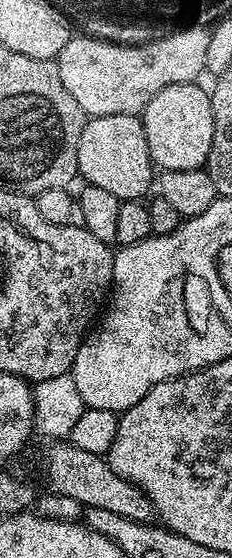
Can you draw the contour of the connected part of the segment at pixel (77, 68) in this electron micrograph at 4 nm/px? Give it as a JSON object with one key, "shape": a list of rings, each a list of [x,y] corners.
{"shape":[[[206,27],[184,28],[170,33],[158,41],[145,44],[117,44],[113,41],[99,40],[97,37],[71,36],[70,42],[60,51],[56,59],[60,71],[60,83],[80,103],[87,118],[100,115],[124,115],[125,113],[141,114],[147,103],[164,87],[179,85],[185,81],[193,82],[206,69],[206,56],[210,42],[210,29]]]}

